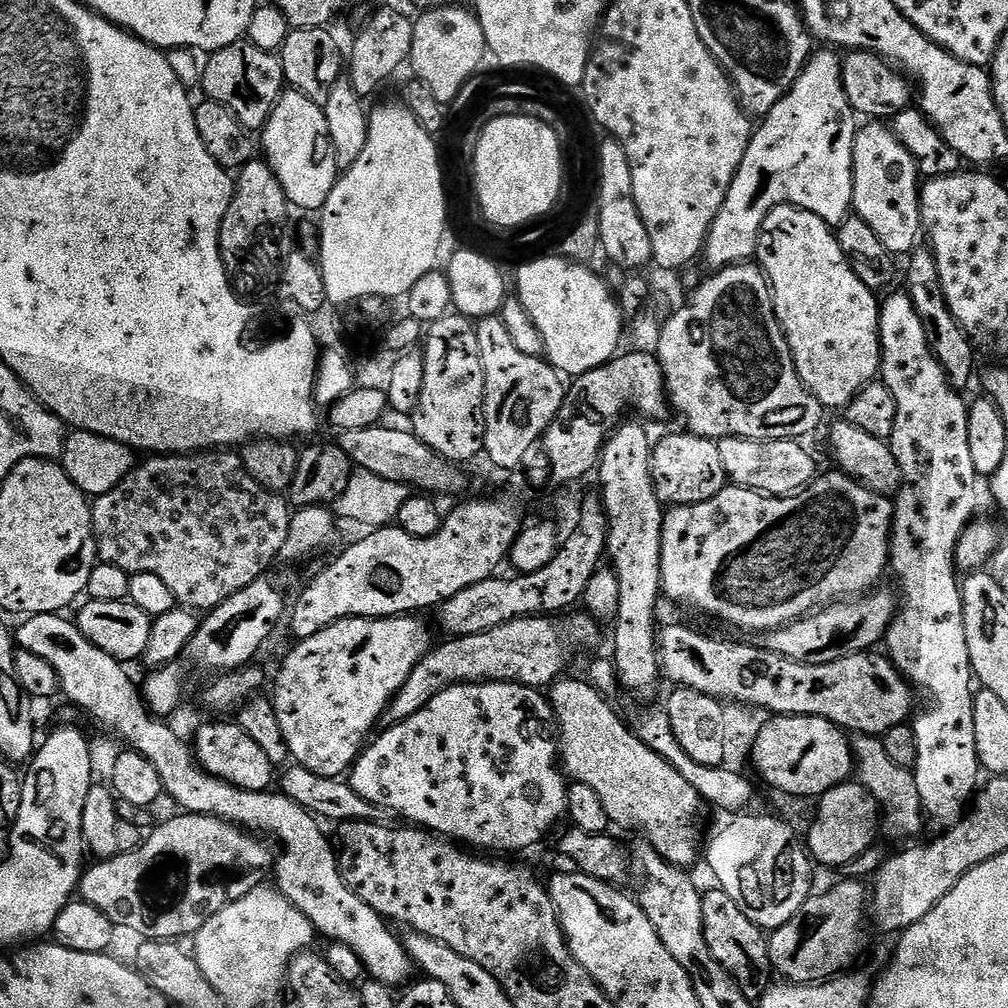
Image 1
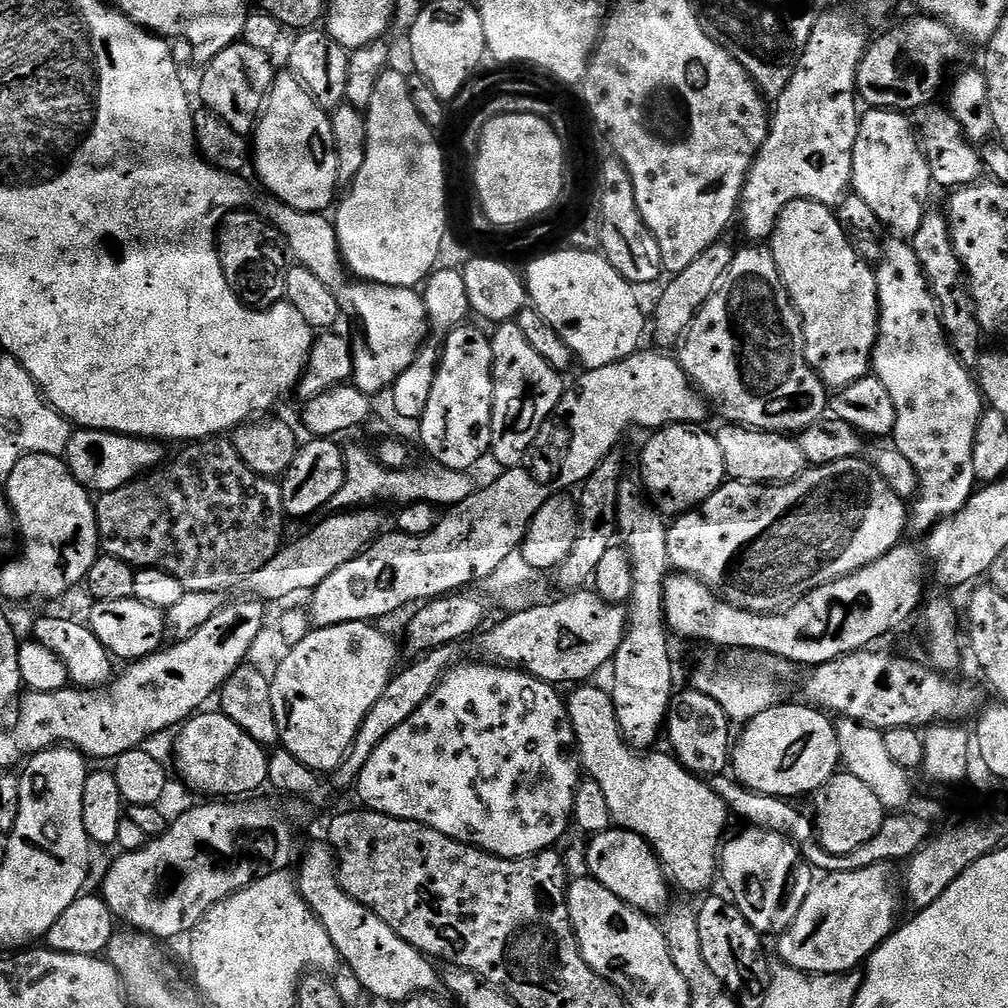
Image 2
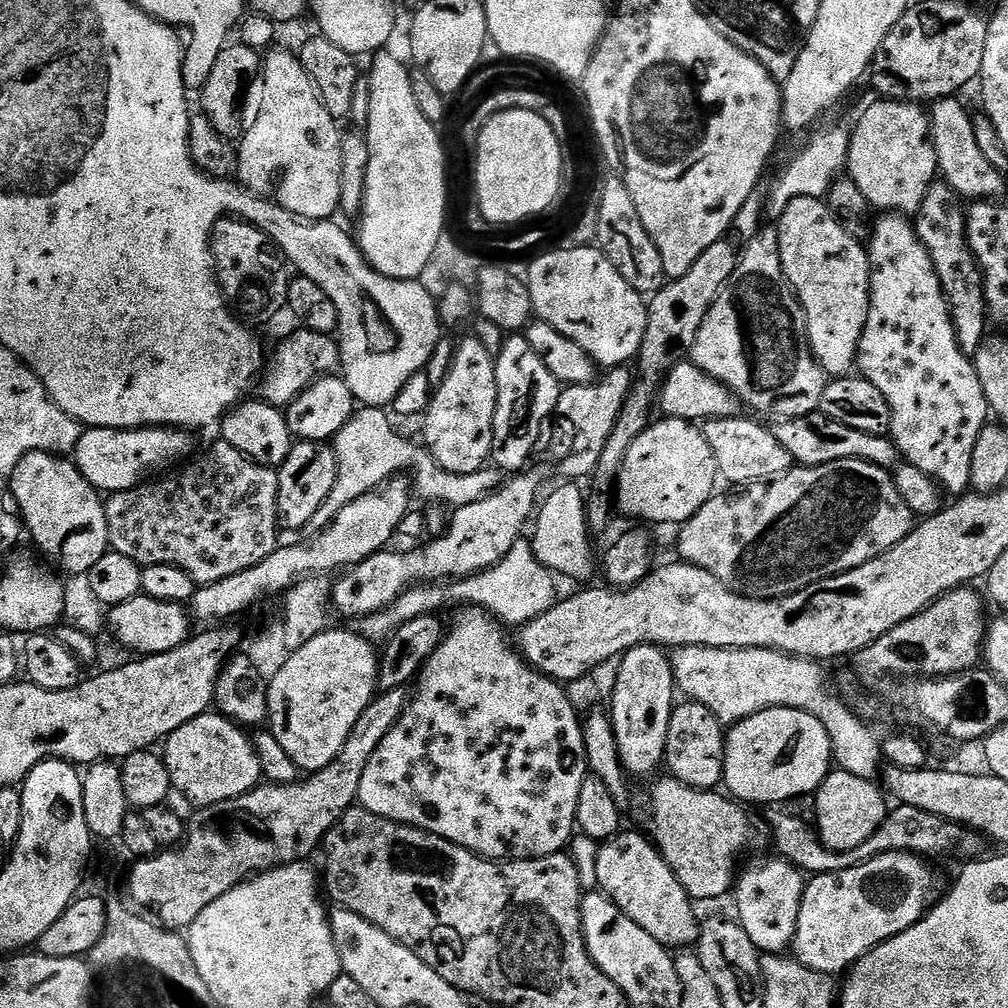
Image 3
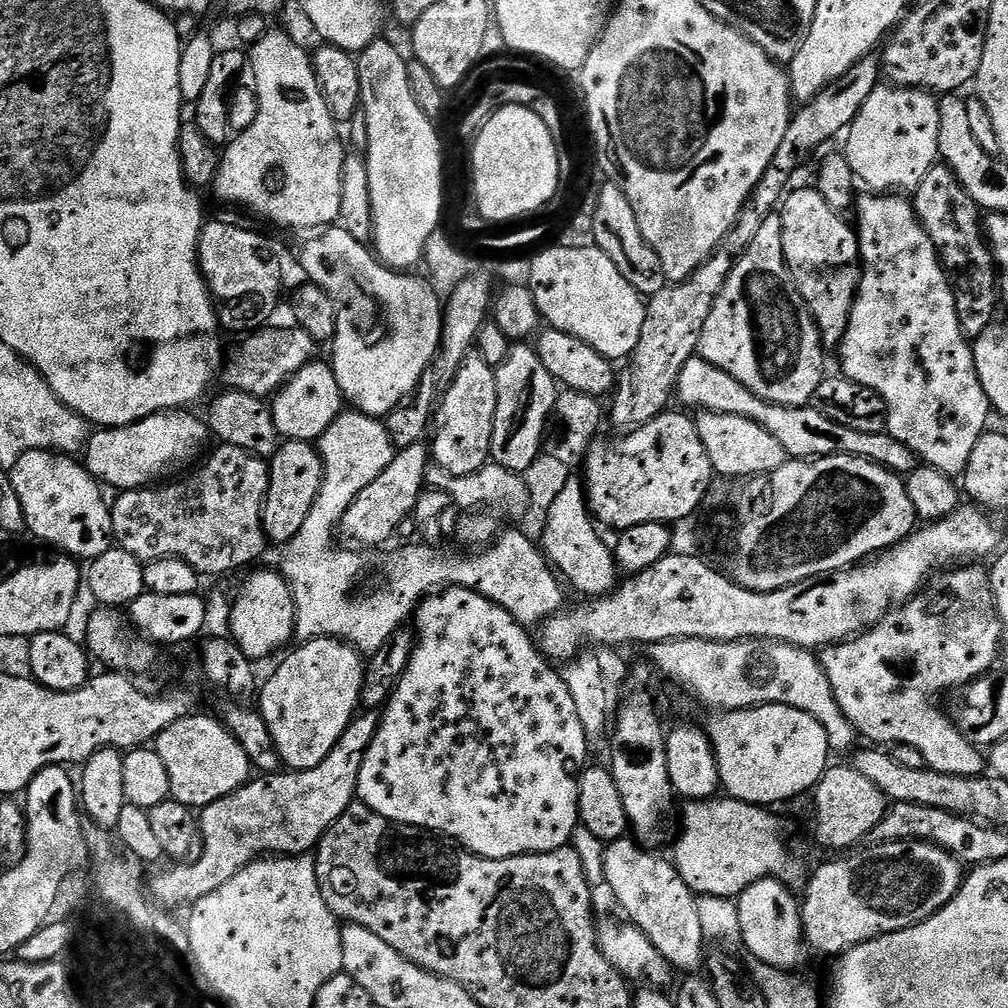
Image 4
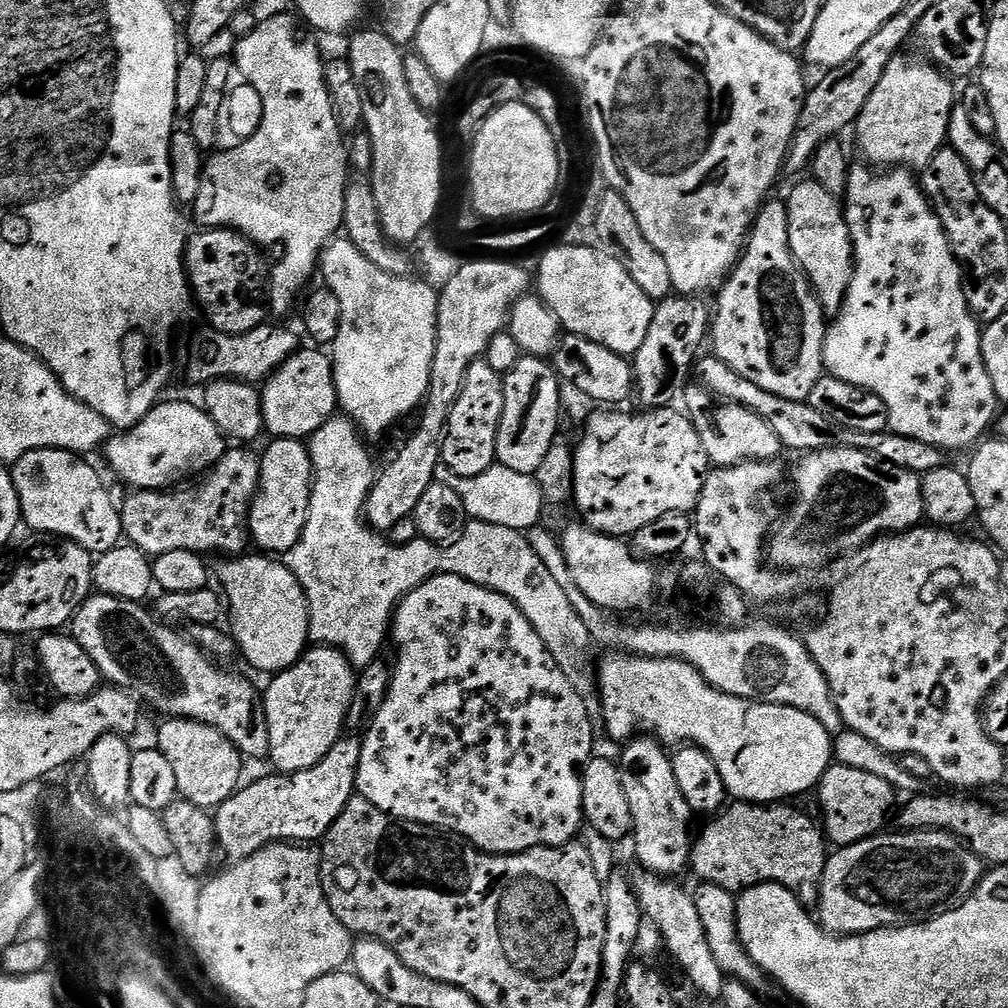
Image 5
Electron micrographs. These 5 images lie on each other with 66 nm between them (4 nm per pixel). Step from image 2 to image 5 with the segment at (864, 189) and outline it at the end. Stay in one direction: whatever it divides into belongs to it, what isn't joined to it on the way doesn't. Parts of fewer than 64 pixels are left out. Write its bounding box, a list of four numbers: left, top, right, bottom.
[855,56,958,170]

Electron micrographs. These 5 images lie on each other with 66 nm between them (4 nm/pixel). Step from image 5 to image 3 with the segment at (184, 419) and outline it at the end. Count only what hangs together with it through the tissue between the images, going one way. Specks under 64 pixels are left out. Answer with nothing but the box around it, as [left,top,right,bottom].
[74,426,194,494]

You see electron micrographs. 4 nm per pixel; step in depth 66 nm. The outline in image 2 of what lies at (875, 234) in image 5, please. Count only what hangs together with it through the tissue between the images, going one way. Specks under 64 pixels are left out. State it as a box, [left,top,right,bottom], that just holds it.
[871,238,986,534]

